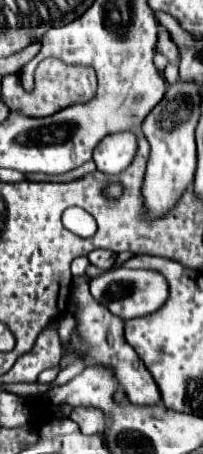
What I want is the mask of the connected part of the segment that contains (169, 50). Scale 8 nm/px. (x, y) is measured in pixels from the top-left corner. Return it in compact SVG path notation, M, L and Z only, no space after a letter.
M159 27L159 39L157 39L157 47L155 47L157 53L163 53L171 63L173 61L179 61L179 55L177 55L177 45L169 39L169 33Z

